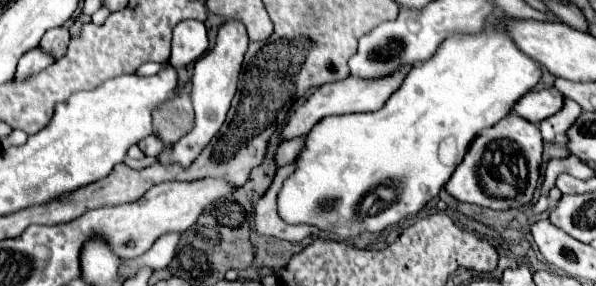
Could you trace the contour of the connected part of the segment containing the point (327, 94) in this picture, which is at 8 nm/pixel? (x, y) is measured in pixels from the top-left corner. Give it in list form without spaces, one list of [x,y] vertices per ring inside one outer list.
[[[406,65],[386,77],[378,77],[378,79],[362,79],[362,77],[354,77],[354,75],[348,75],[346,79],[342,81],[336,81],[336,83],[326,83],[322,87],[318,87],[302,105],[296,107],[296,111],[292,113],[290,121],[286,123],[284,131],[282,131],[282,139],[290,139],[290,137],[300,137],[300,135],[306,135],[322,117],[328,117],[328,115],[346,115],[346,113],[360,113],[360,111],[378,111],[386,101],[388,97],[402,85],[404,77],[408,75],[412,67]]]

